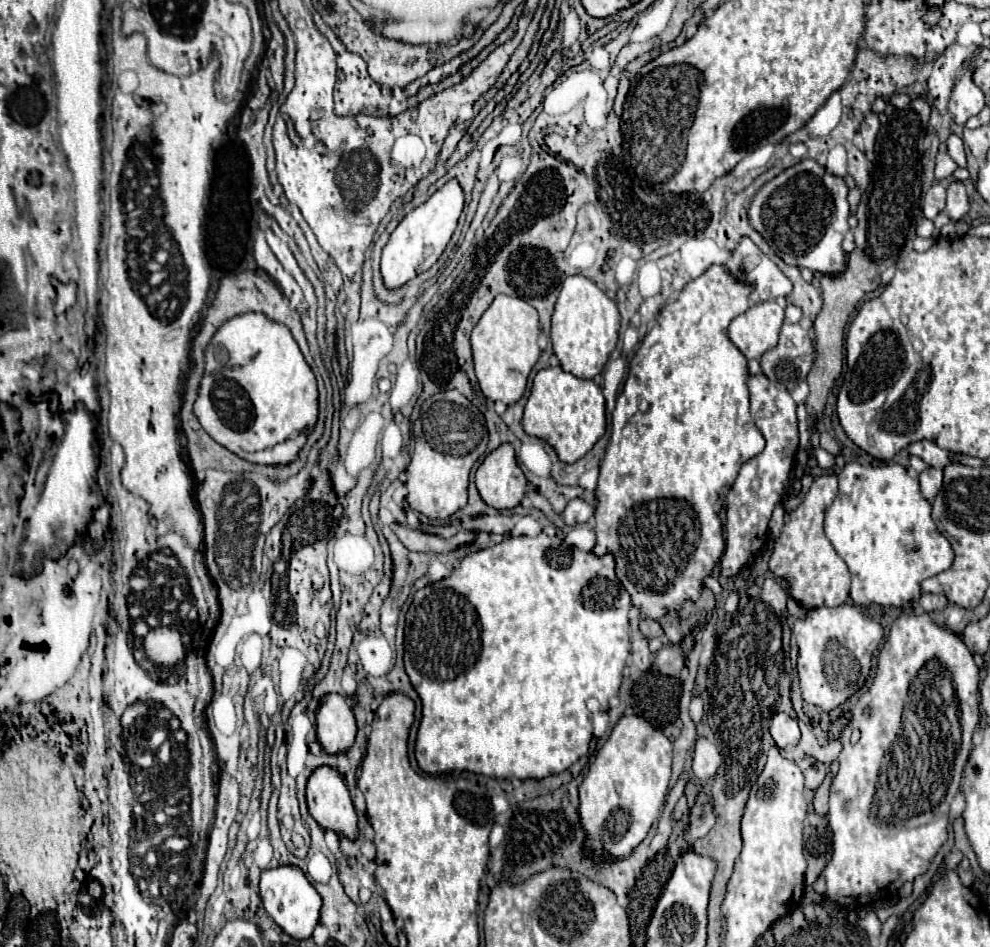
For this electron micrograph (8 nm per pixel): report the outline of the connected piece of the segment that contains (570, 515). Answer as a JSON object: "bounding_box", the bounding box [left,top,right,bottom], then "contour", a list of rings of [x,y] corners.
{"bounding_box":[563,498,593,526],"contour":[[[573,498],[567,502],[565,510],[563,510],[563,520],[567,526],[575,526],[575,524],[585,524],[591,516],[593,516],[593,506],[587,504],[585,500],[581,498]]]}

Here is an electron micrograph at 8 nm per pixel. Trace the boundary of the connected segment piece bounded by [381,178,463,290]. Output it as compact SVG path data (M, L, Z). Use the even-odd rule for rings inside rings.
M453 178L445 182L439 190L435 190L423 204L413 208L393 230L389 242L383 248L381 256L381 274L385 284L393 290L403 286L407 280L415 278L417 274L429 270L437 258L443 254L447 248L451 234L457 226L457 220L463 212L463 188L461 184Z

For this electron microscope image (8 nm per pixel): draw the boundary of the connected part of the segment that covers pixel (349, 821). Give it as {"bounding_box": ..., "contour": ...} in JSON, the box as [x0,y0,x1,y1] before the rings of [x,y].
{"bounding_box":[307,766,357,840],"contour":[[[319,766],[307,780],[309,814],[319,826],[335,830],[349,840],[357,838],[357,814],[341,774],[331,766]]]}

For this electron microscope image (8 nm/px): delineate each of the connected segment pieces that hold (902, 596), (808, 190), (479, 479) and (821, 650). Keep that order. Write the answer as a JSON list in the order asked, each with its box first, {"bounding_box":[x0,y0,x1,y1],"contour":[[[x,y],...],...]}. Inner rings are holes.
[{"bounding_box":[825,462,953,608],"contour":[[[849,462],[839,474],[839,494],[825,514],[825,534],[851,572],[851,600],[859,606],[871,602],[903,608],[921,596],[921,582],[953,564],[953,548],[931,520],[931,504],[921,496],[919,482],[901,464],[861,466]]]},{"bounding_box":[749,160,849,274],"contour":[[[805,160],[785,168],[781,174],[777,174],[773,180],[765,182],[759,192],[753,196],[749,206],[749,224],[767,240],[769,248],[789,266],[805,266],[813,272],[821,274],[839,274],[845,268],[845,254],[841,248],[841,240],[845,232],[849,230],[847,218],[849,218],[849,202],[847,202],[847,186],[843,178],[827,174],[823,168],[807,168]]]},{"bounding_box":[475,444,527,510],"contour":[[[501,444],[481,462],[475,474],[475,484],[487,506],[497,510],[519,506],[527,480],[517,466],[511,444]]]},{"bounding_box":[793,604,883,712],"contour":[[[845,604],[839,608],[823,606],[809,610],[805,620],[795,622],[793,634],[799,644],[797,670],[803,700],[821,708],[823,712],[831,712],[851,694],[863,688],[871,672],[873,652],[883,640],[883,626],[851,604]]]}]

